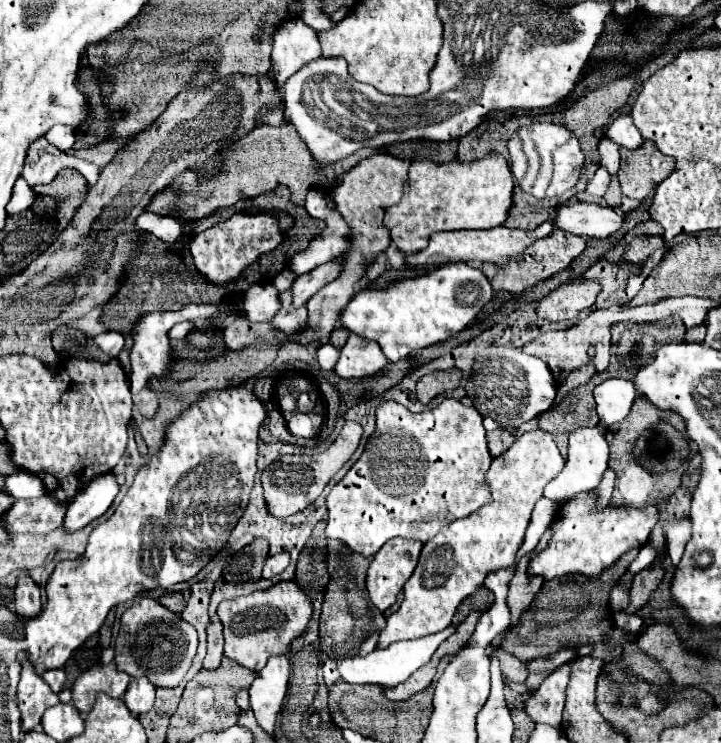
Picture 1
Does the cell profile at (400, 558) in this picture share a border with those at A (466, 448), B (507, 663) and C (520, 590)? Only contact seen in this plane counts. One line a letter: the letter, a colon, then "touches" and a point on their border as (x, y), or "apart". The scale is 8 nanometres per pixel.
A: touches (398, 536)
B: apart
C: apart

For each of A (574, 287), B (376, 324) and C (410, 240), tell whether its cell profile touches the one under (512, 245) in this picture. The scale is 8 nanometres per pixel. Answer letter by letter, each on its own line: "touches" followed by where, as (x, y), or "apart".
A: apart
B: touches (450, 262)
C: touches (453, 230)

